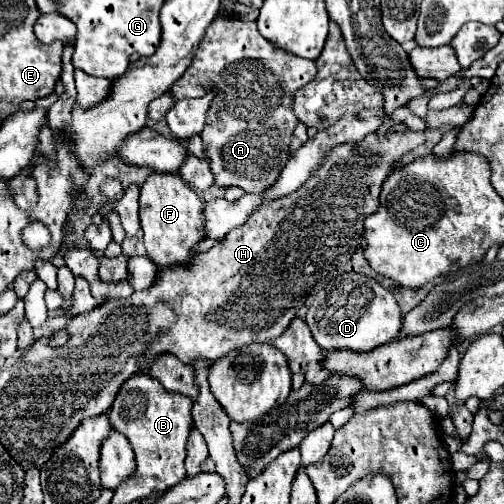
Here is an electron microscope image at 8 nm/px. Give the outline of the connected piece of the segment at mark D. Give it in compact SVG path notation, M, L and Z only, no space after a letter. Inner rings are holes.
M342 273L328 281L314 297L304 321L310 327L316 343L324 351L336 349L354 349L354 351L372 351L392 339L400 331L400 305L396 297L384 289L376 279L362 273ZM368 297L368 301L362 301Z

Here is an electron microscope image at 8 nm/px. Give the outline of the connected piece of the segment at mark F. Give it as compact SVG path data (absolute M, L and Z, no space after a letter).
M152 171L148 179L140 187L140 223L144 231L144 247L148 251L148 257L160 265L160 267L172 267L178 263L188 263L190 261L190 247L204 237L202 229L202 207L204 203L198 199L198 195L184 183L184 179L178 173L156 173Z

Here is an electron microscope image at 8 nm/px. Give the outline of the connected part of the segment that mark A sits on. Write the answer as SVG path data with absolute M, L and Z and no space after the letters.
M218 15L214 23L208 27L188 71L178 79L176 85L168 91L174 101L186 97L202 97L204 93L212 91L214 99L208 109L208 119L202 131L202 141L206 155L210 159L210 167L218 185L238 185L246 193L260 193L270 187L278 173L282 171L284 163L288 161L288 145L292 139L292 131L298 123L292 111L292 97L294 91L312 81L316 75L316 65L312 61L300 59L296 55L288 55L288 51L280 51L280 47L272 47L268 39L264 39L256 23L248 23L238 19L236 15Z

